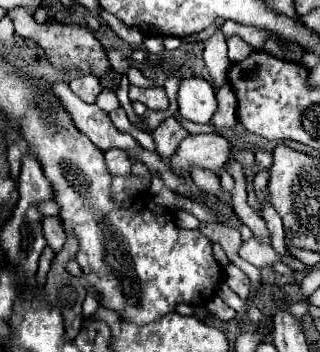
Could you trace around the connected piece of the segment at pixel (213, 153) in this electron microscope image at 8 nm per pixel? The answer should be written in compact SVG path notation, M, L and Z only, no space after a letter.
M189 134L181 140L175 154L169 158L171 166L181 172L191 168L219 170L231 154L231 144L219 134Z

